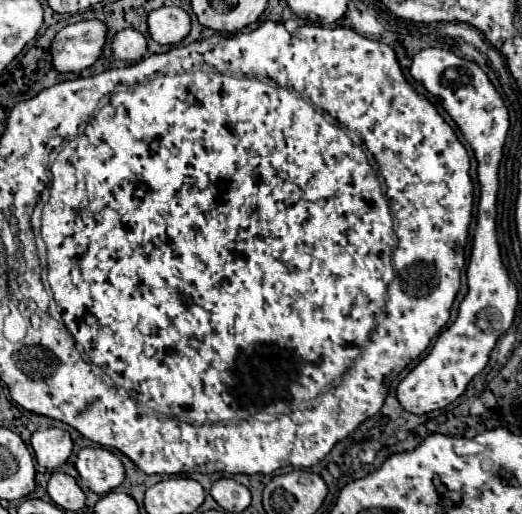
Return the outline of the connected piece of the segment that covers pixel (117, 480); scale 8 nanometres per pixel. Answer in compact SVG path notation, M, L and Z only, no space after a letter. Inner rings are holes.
M82 448L76 456L76 470L96 494L108 494L124 482L124 464L106 448Z

